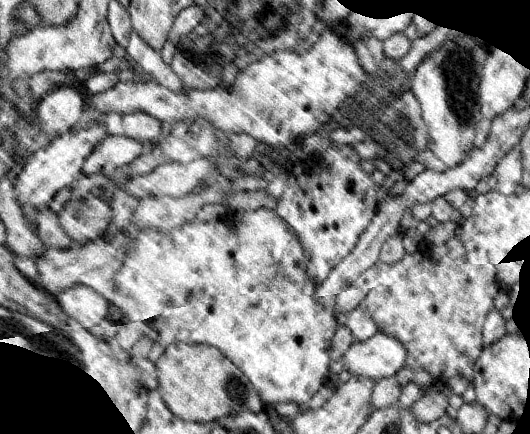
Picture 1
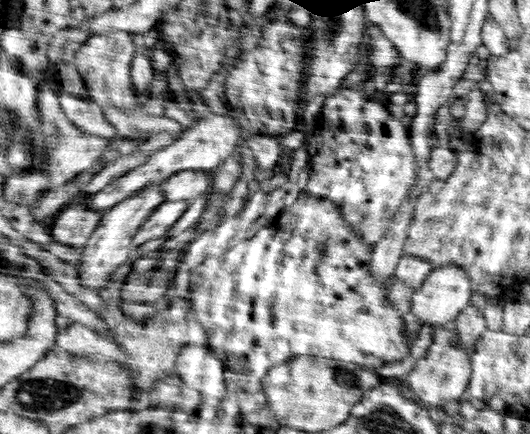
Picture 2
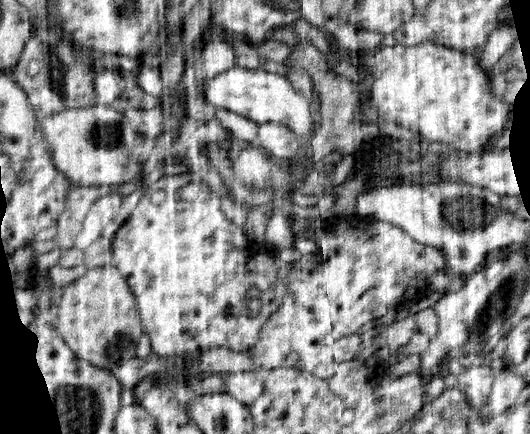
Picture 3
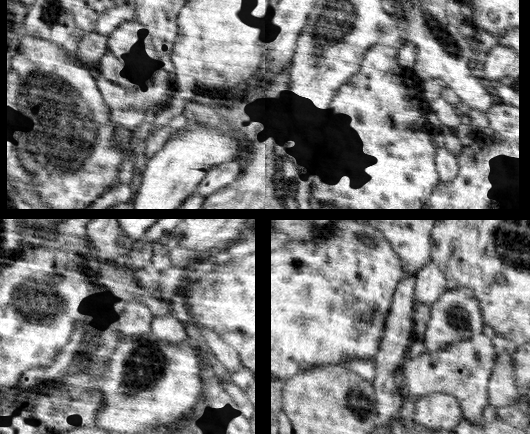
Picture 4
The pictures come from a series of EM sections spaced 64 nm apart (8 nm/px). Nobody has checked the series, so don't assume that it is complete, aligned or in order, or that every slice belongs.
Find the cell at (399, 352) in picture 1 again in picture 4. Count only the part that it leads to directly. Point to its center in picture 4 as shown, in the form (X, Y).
(458, 315)

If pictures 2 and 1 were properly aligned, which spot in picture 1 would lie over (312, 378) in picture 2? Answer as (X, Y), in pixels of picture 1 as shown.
(205, 372)

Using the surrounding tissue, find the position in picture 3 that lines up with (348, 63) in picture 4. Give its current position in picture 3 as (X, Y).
(423, 231)

